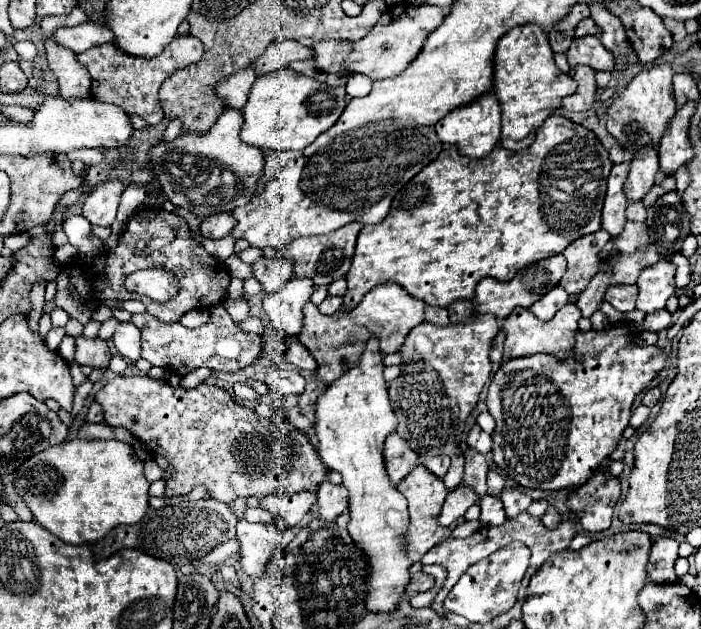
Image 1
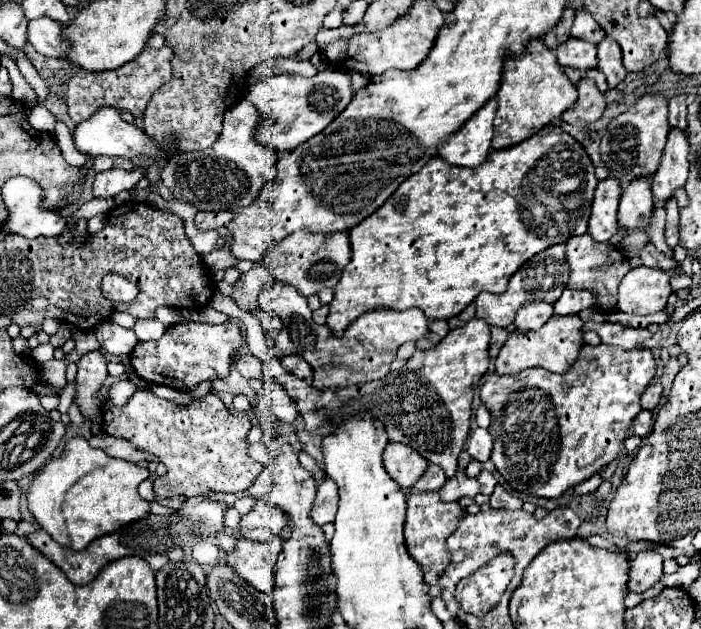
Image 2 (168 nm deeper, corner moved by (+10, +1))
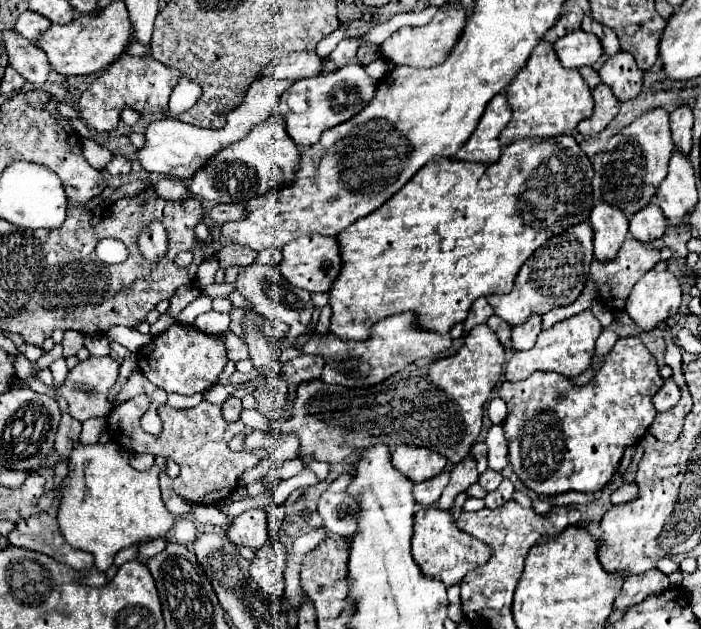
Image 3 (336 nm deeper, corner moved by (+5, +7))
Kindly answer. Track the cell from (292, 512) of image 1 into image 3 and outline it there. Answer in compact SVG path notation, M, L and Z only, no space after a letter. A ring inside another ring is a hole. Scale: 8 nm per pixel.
M252 508L240 514L238 518L234 518L226 534L236 546L248 546L252 550L260 550L270 540L266 512L262 508Z

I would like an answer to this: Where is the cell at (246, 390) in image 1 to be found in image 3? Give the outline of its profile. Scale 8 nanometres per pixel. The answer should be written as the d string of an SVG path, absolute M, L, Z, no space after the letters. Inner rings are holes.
M230 396L230 398L222 404L222 416L224 416L228 422L240 420L240 412L242 412L242 404L240 404L240 398L236 398L236 396Z

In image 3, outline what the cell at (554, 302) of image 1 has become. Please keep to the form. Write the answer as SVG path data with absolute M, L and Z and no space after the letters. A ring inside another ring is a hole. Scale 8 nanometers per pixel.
M530 318L530 322L526 322L522 326L514 326L512 334L510 334L512 348L516 352L530 350L530 346L536 344L536 338L540 334L540 324L542 324L542 318Z

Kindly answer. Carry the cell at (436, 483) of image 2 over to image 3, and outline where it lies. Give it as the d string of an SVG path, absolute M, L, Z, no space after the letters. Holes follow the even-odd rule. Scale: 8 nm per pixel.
M444 470L440 476L434 476L426 482L420 482L420 484L414 484L412 488L412 494L414 494L414 500L420 504L420 506L434 506L448 482L448 476L450 472Z

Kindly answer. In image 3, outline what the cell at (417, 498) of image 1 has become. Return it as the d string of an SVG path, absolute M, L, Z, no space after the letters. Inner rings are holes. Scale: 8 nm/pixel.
M430 506L430 508L420 510L414 518L412 556L414 556L414 560L420 566L424 576L440 580L446 586L454 586L454 584L460 584L462 578L470 570L486 564L492 556L492 550L484 542L480 542L480 540L464 534L462 530L458 530L454 520L452 520L450 510L440 510L440 508Z

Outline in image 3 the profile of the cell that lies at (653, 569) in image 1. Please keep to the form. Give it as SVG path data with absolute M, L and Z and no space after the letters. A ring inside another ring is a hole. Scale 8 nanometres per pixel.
M648 570L646 574L636 574L630 578L624 578L622 592L614 600L614 610L630 610L632 606L644 602L648 596L662 594L670 588L668 576L660 570Z

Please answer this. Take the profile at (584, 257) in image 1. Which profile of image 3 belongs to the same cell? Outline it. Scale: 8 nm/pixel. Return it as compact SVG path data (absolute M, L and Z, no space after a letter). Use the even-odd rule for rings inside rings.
M632 236L626 238L618 258L614 262L594 262L590 278L596 286L600 286L600 296L604 304L612 310L624 310L624 302L632 290L632 286L650 272L660 262L660 252L642 246Z

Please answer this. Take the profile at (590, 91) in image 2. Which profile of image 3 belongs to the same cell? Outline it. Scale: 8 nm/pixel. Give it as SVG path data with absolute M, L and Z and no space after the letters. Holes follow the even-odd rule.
M606 84L596 86L592 90L592 96L594 96L594 114L592 118L588 118L588 122L578 124L578 132L584 136L602 132L616 118L618 106L620 106L618 98L614 98L612 90Z

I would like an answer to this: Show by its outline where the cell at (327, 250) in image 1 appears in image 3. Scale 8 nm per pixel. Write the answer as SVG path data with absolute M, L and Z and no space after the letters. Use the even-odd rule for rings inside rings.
M308 234L284 246L284 258L278 264L278 272L292 286L298 286L310 292L328 292L332 282L340 274L340 264L342 260L340 260L340 248L336 244L336 238L322 238L320 234Z

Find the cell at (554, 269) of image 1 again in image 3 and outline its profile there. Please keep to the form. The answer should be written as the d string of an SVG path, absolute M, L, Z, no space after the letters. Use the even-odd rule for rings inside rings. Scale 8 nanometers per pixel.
M584 220L576 226L566 228L560 236L554 236L544 246L540 246L540 250L536 250L524 262L510 294L488 296L488 302L490 306L494 306L496 316L504 318L510 326L518 326L526 322L530 316L542 316L552 308L568 306L576 302L576 298L584 290L590 272L590 262L594 252L592 238L594 238L594 230L590 226L590 220Z

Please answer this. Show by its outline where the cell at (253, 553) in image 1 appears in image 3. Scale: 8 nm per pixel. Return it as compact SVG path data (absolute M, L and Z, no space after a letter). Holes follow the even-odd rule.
M268 542L250 562L250 576L258 588L274 598L284 598L284 556L280 542Z

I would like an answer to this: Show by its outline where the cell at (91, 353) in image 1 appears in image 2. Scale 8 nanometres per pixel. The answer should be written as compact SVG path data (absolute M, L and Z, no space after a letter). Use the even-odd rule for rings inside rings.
M99 350L87 352L77 362L77 402L81 414L89 420L101 420L101 402L97 402L97 392L107 378L107 360Z

